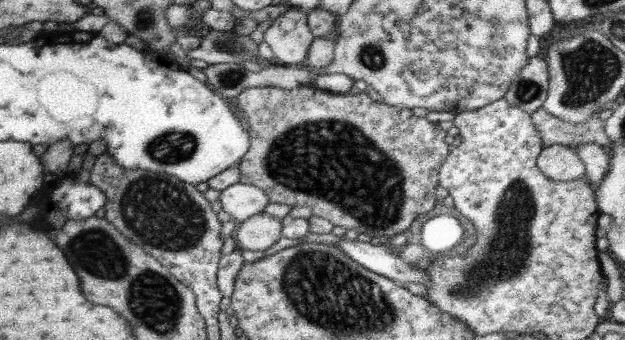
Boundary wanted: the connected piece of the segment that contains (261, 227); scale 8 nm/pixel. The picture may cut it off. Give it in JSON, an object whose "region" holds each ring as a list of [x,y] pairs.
{"region":[[[262,212],[240,223],[233,238],[237,249],[268,250],[282,237],[282,223],[277,217]]]}

